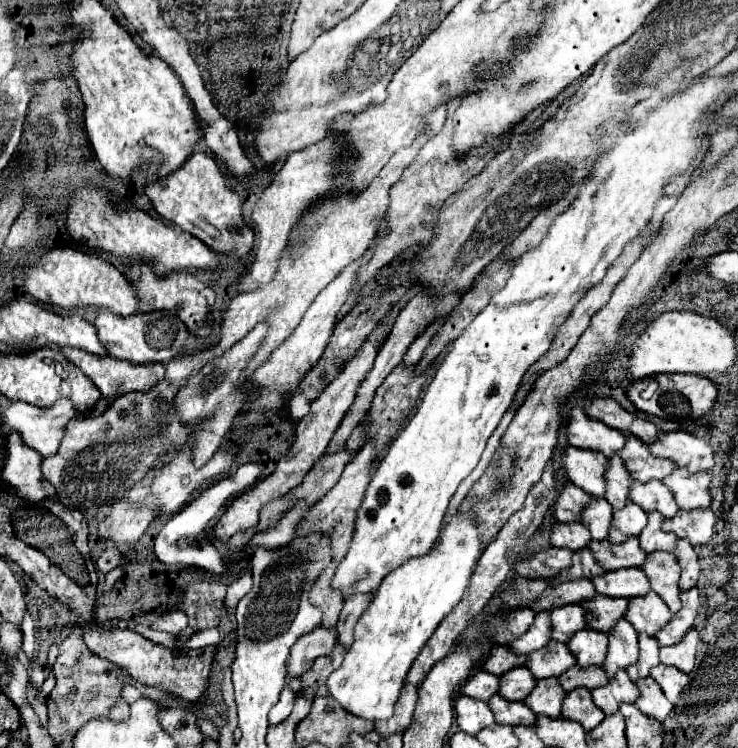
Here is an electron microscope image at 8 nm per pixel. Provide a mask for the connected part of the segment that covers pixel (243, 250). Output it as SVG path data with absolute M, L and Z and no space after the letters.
M195 150L173 174L147 182L145 194L151 198L161 218L169 220L185 232L191 232L211 250L221 254L237 254L241 258L247 256L253 248L253 230L243 220L241 196L227 184L227 176L219 164L205 152Z

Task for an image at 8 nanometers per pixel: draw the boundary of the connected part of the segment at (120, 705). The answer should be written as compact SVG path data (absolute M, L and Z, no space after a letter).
M123 698L117 700L117 704L111 708L109 716L111 716L113 720L125 720L125 718L129 716L129 704L127 704Z

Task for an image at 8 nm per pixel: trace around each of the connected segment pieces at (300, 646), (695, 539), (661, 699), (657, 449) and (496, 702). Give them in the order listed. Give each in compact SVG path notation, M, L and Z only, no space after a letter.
M317 626L313 632L299 638L297 644L293 644L291 656L287 662L287 670L293 676L305 674L313 666L315 658L327 656L333 650L335 642L337 642L337 630L335 628Z
M711 508L707 510L679 510L677 516L663 520L663 530L673 532L679 538L687 538L693 546L703 546L713 536L715 514Z
M649 676L647 680L637 682L639 686L639 700L637 700L637 708L641 712L645 712L647 716L653 716L655 720L663 722L667 718L667 714L673 710L673 704L665 698L665 694L661 692L659 684Z
M667 432L657 438L649 452L659 458L673 460L679 468L687 468L689 472L707 472L715 466L715 452L703 440L689 432Z
M495 694L489 700L489 708L493 710L497 724L509 724L509 726L529 724L529 726L533 726L537 720L537 716L523 702L509 702L509 700L501 698L499 694Z

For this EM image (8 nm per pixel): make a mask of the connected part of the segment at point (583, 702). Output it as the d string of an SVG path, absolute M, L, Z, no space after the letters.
M575 688L567 692L563 700L561 716L573 722L579 722L587 732L593 730L597 724L601 724L601 720L605 718L605 714L593 704L591 692L585 688Z

